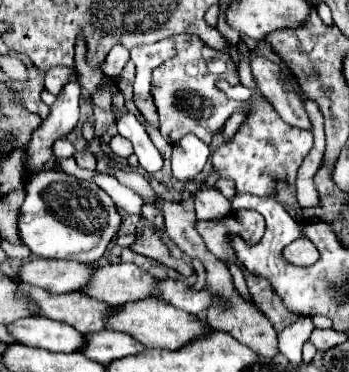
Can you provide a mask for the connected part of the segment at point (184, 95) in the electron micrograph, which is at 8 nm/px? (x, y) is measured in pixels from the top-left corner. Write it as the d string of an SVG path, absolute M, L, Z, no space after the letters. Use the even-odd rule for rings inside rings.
M193 34L175 36L175 44L177 44L177 56L167 60L157 70L153 70L151 94L155 98L155 106L159 112L161 136L169 144L177 144L185 134L195 134L205 144L211 144L213 136L223 128L223 124L231 118L231 114L235 112L249 114L251 102L229 100L225 92L219 90L217 86L217 82L221 80L225 80L231 86L241 84L237 66L231 60L229 52L213 50Z

